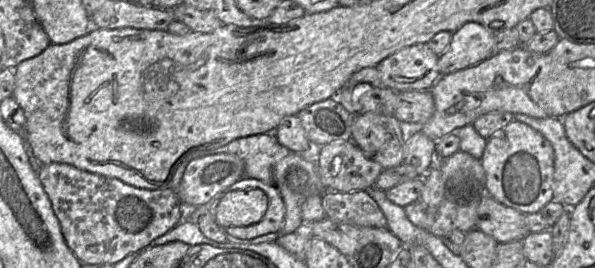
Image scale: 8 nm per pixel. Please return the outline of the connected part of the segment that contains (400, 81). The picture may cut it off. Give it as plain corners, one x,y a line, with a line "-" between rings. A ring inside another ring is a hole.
426,43
404,47
376,66
380,84
396,91
430,90
441,76
438,58

